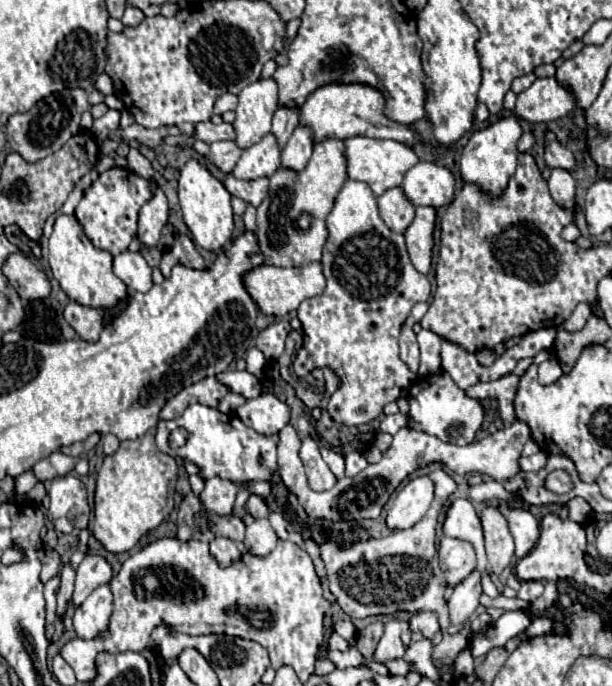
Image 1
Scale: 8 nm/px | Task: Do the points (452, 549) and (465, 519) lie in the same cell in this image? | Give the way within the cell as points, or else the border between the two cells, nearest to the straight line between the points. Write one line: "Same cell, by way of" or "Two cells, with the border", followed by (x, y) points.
Two cells, with the border (444, 535), (450, 536), (451, 538), (457, 540), (464, 540), (465, 542), (469, 542), (469, 544), (473, 546), (474, 551), (476, 552), (476, 569)

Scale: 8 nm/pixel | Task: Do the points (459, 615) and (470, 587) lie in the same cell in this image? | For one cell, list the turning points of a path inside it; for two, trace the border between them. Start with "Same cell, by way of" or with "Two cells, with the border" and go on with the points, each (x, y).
Same cell, by way of (459, 601)

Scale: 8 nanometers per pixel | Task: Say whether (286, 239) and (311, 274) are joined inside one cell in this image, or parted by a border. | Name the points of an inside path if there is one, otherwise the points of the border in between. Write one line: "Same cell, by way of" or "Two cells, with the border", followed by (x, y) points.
Two cells, with the border (264, 265), (278, 266), (281, 268), (296, 268), (306, 266), (307, 264), (312, 264), (313, 262), (320, 262)

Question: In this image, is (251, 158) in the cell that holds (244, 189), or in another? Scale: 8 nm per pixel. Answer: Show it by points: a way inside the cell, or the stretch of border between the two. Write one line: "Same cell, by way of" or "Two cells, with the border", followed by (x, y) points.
Two cells, with the border (231, 173), (235, 178), (250, 181), (256, 180), (257, 178), (268, 177)

